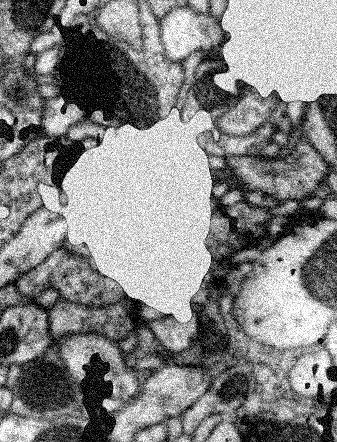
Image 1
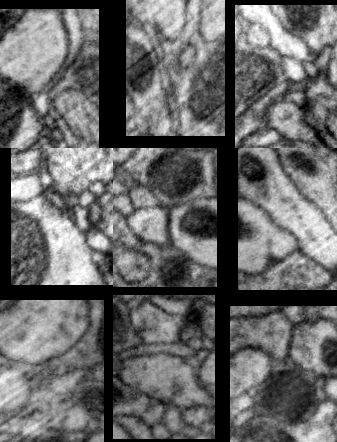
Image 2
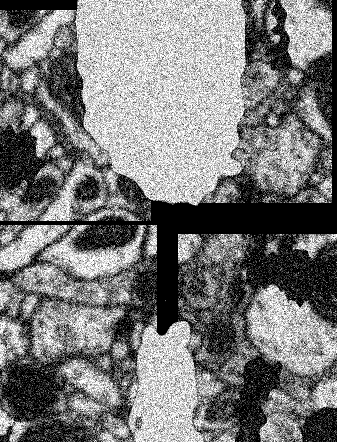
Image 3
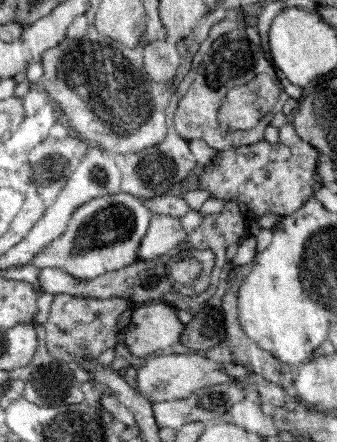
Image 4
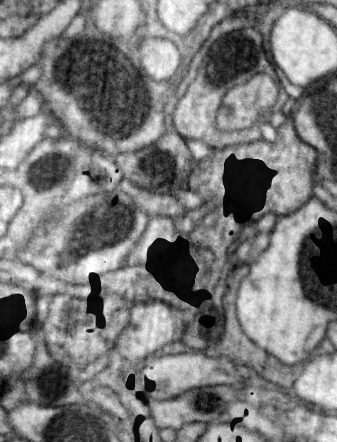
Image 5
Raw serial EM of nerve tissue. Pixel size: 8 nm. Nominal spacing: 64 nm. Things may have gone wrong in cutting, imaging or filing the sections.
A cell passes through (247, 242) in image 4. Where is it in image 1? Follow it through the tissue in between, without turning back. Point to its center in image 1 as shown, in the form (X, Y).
(248, 254)

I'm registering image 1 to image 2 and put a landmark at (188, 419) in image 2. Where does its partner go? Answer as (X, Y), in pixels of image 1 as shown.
(153, 433)

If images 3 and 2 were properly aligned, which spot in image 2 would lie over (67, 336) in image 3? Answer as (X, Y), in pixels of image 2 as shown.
(260, 343)

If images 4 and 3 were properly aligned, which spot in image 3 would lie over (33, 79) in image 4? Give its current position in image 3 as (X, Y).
(23, 93)

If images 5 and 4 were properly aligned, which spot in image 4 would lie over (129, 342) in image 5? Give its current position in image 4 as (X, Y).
(129, 342)

